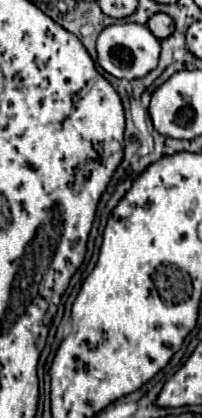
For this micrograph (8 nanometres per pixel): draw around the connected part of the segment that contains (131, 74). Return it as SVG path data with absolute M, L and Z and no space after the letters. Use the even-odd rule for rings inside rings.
M114 23L100 33L96 51L98 51L98 63L106 73L118 79L138 79L148 75L152 69L156 69L158 57L160 57L160 41L144 25Z

